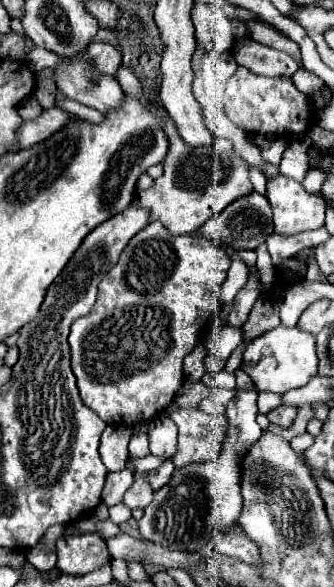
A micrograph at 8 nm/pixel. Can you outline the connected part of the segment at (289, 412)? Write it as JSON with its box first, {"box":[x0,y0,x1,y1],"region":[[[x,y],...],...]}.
{"box":[266,405,297,429],"region":[[[283,405],[270,411],[266,416],[271,423],[281,425],[283,429],[291,427],[293,425],[293,419],[297,415],[297,409],[295,407],[283,407]]]}

